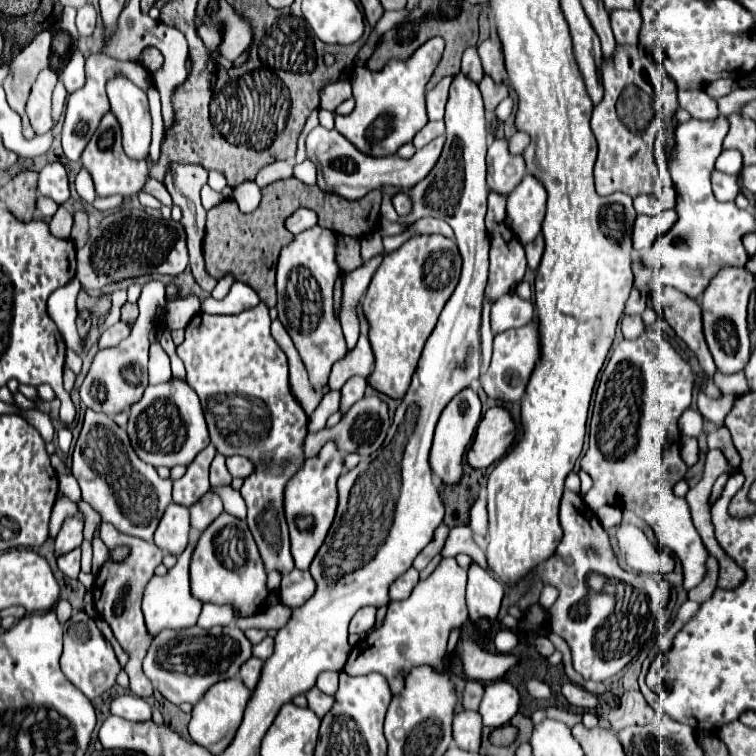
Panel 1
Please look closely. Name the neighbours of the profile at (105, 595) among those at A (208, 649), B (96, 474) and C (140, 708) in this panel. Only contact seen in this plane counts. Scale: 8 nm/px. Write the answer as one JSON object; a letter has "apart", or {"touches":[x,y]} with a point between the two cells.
{"A":{"touches":[142,665]},"B":{"touches":[126,534]},"C":{"touches":[139,696]}}

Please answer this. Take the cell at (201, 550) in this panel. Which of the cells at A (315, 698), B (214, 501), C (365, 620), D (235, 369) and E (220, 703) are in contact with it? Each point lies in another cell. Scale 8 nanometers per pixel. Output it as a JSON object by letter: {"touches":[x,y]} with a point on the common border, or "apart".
{"A":"apart","B":{"touches":[210,523]},"C":"apart","D":{"touches":[256,545]},"E":"apart"}

